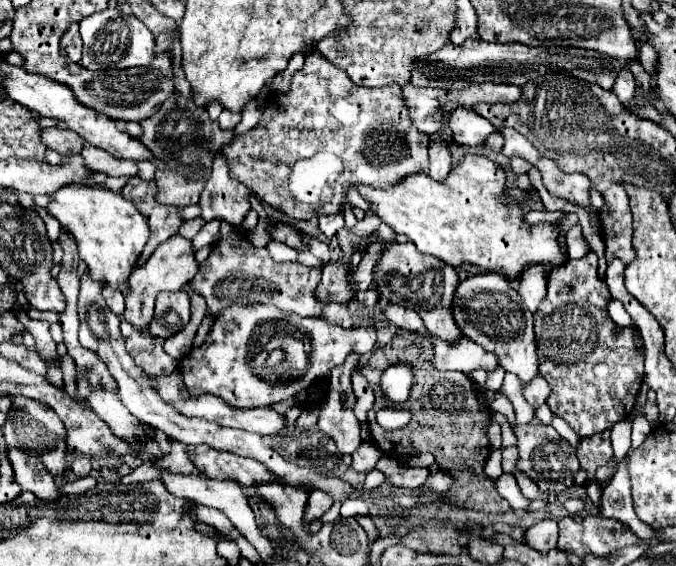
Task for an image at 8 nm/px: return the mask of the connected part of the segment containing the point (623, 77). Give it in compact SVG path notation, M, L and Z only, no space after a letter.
M621 71L615 79L615 87L611 89L621 103L631 103L631 99L635 97L637 91L637 83L635 83L635 75L631 75L631 71Z

